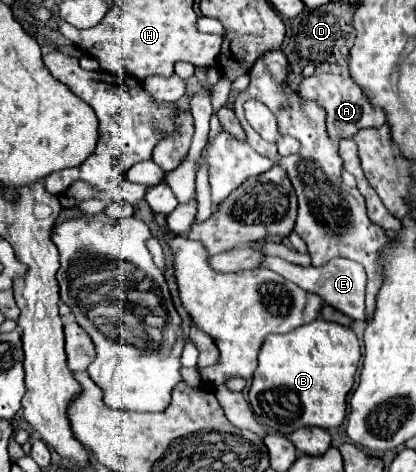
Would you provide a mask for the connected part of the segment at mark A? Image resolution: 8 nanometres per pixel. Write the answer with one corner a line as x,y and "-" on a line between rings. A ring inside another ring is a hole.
312,75
312,77
306,77
300,83
296,93
298,93
298,97
302,97
306,101
314,101
320,107
324,107
324,111
326,111
326,131
328,131
328,137
332,141
350,139
360,129
384,125
384,113
382,111
372,111
372,107
368,107
368,99
364,99
360,87
356,87
356,83
352,83
350,77
346,79
346,77
340,77
340,75

